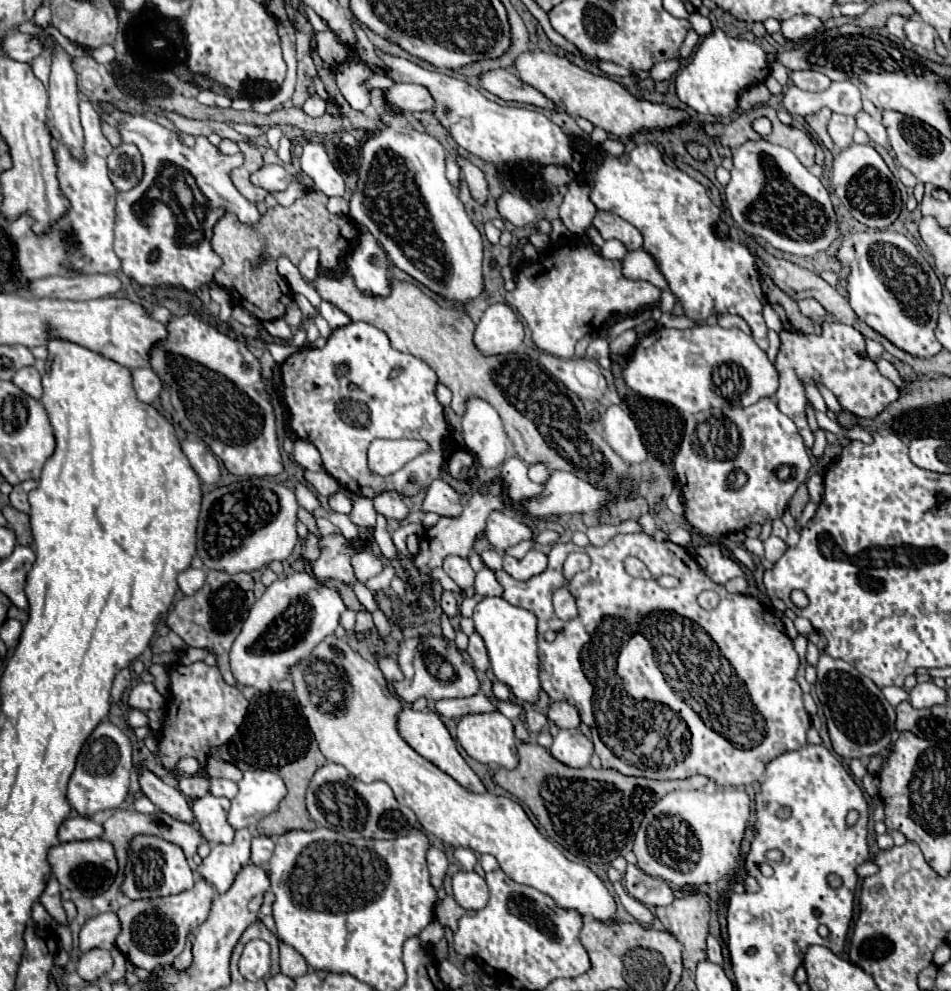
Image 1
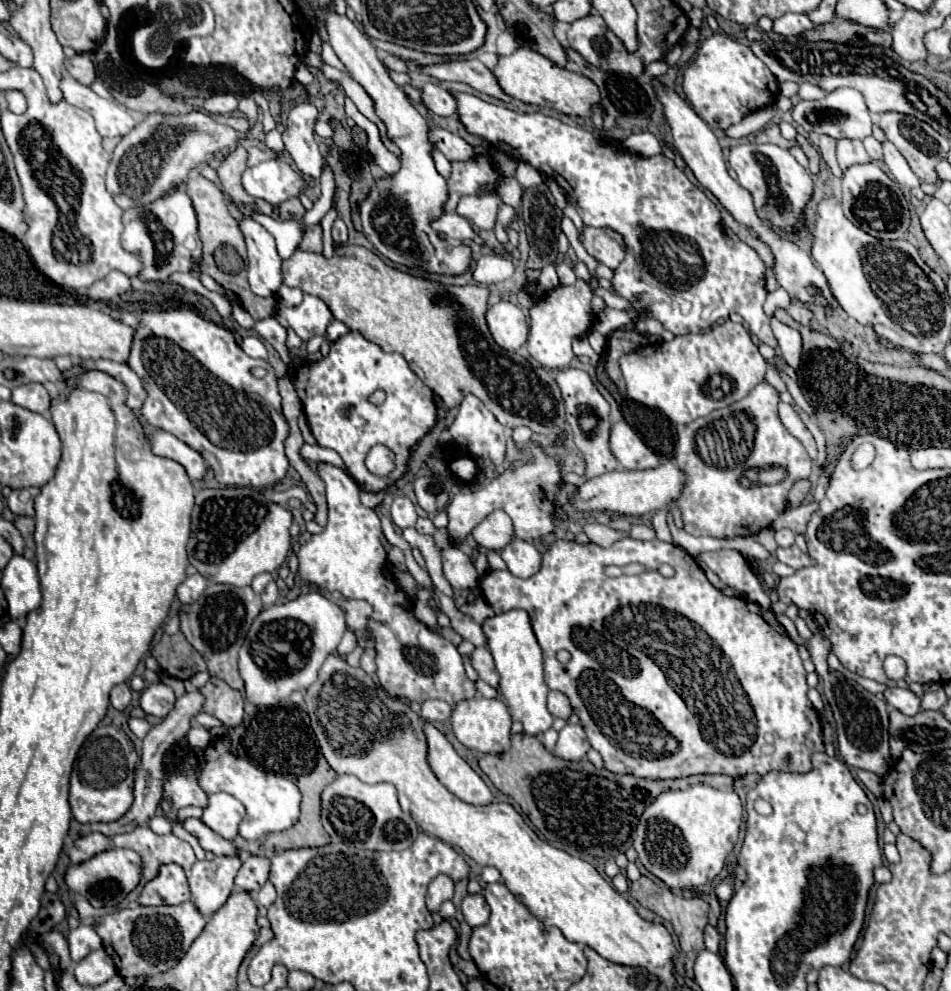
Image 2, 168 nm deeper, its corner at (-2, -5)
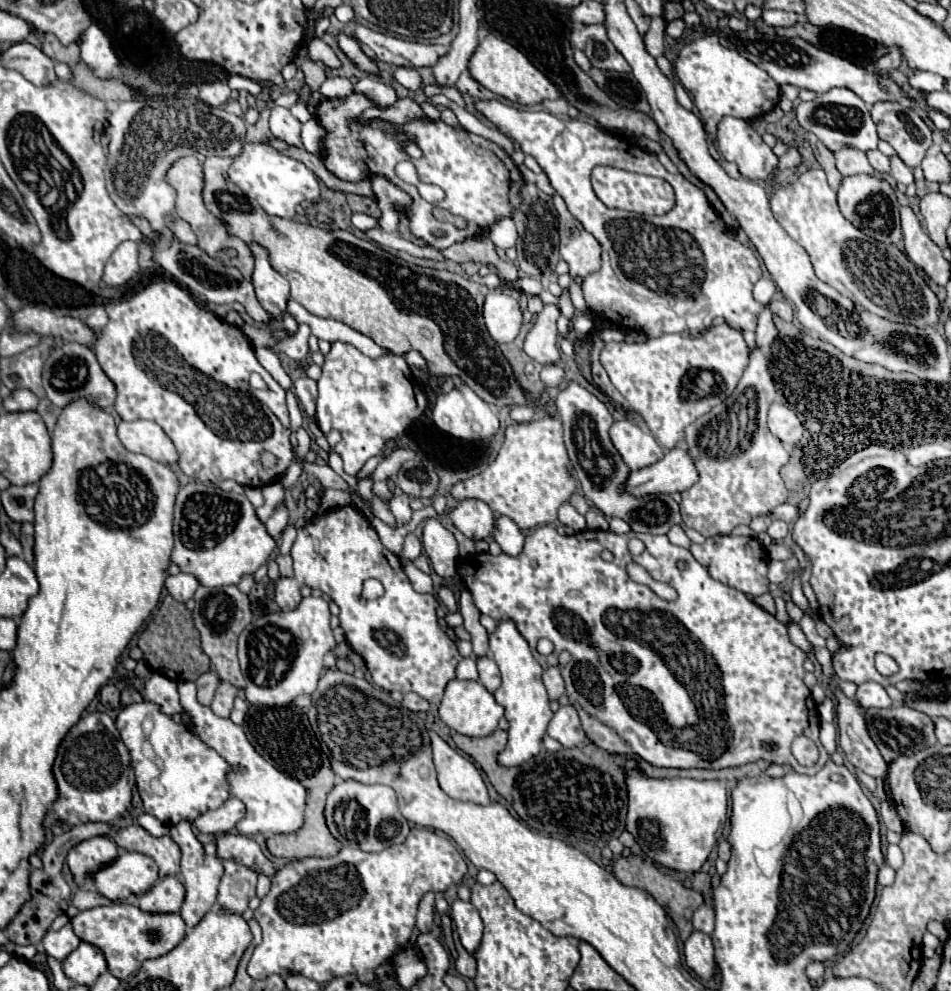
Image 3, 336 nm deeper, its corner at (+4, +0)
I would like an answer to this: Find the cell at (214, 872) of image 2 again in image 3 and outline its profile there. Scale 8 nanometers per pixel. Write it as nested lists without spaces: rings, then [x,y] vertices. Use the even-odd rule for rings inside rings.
[[[186,819],[172,825],[170,835],[174,837],[174,841],[182,849],[182,871],[180,873],[182,873],[182,881],[184,881],[184,887],[186,887],[186,899],[184,899],[184,905],[182,905],[180,913],[184,917],[186,925],[192,929],[216,905],[218,886],[220,879],[222,879],[222,861],[218,857],[210,857],[210,855],[204,853],[202,845],[192,835],[191,824]]]

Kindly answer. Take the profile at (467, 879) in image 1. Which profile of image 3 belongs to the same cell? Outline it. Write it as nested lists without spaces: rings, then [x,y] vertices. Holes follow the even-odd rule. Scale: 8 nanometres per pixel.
[[[456,899],[452,903],[452,921],[456,923],[456,929],[460,933],[460,941],[466,947],[468,953],[474,953],[480,945],[484,923],[480,919],[478,909],[470,901]]]

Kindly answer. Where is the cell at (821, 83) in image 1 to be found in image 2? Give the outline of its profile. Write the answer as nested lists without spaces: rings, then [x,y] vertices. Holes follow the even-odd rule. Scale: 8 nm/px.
[[[802,84],[800,86],[800,92],[798,92],[798,96],[802,98],[802,100],[820,100],[820,98],[824,98],[824,90],[820,90],[818,86],[812,86],[812,84]]]

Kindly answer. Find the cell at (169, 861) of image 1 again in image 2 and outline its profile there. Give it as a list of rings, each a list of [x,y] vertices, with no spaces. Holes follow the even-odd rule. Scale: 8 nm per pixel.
[[[166,864],[160,868],[158,878],[148,882],[140,894],[142,906],[176,906],[190,900],[188,882],[184,876],[184,870],[176,864]]]

